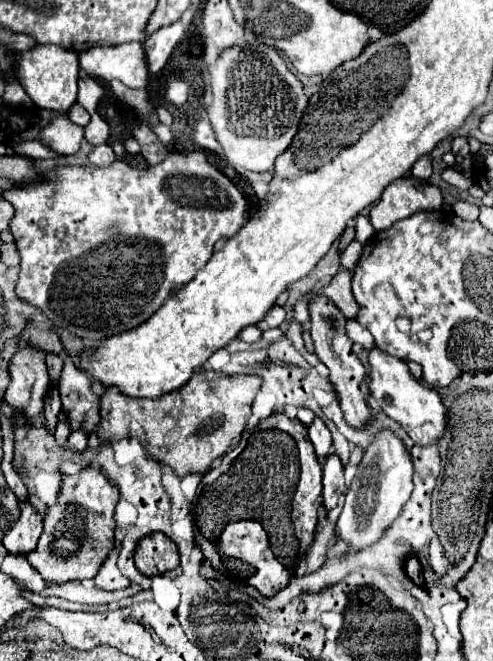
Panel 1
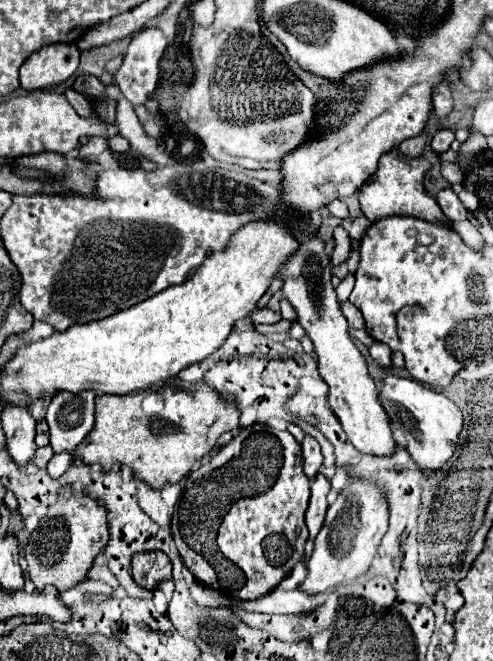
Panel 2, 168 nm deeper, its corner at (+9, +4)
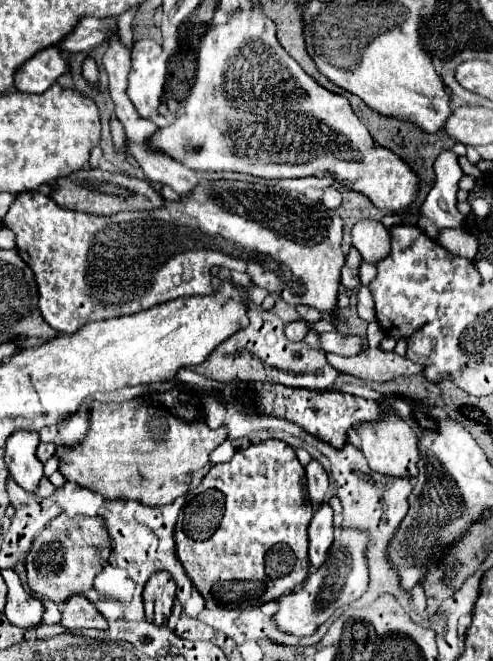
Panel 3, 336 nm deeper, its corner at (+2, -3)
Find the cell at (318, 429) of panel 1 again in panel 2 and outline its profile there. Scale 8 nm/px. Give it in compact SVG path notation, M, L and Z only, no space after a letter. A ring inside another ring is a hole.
M306 436L302 442L302 458L304 458L304 474L308 478L314 478L320 472L322 454L318 442L312 436Z

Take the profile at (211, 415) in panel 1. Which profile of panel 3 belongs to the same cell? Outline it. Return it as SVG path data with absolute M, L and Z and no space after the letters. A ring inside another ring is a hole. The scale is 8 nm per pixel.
M95 401L91 407L89 419L89 435L81 447L73 447L73 451L61 451L57 447L57 457L61 459L59 471L67 481L75 481L85 489L91 489L105 499L137 499L145 505L167 505L175 501L179 495L189 491L191 475L209 463L209 455L227 439L227 427L209 429L205 419L181 421L167 409L151 403L151 401L129 401L129 403L99 403Z

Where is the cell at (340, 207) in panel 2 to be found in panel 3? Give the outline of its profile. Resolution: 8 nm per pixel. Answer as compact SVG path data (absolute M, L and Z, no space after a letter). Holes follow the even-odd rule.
M327 187L325 195L323 195L323 205L327 209L339 209L341 207L341 193L335 191L333 187Z

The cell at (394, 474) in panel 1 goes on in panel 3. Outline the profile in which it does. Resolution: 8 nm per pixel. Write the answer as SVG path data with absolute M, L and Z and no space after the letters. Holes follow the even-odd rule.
M337 527L335 541L329 549L327 561L309 573L303 581L301 589L295 589L279 599L279 611L275 613L277 625L281 631L305 637L315 633L315 629L325 623L337 607L343 607L355 599L359 599L369 585L369 567L367 567L367 547L369 547L369 533L355 529L355 527Z

